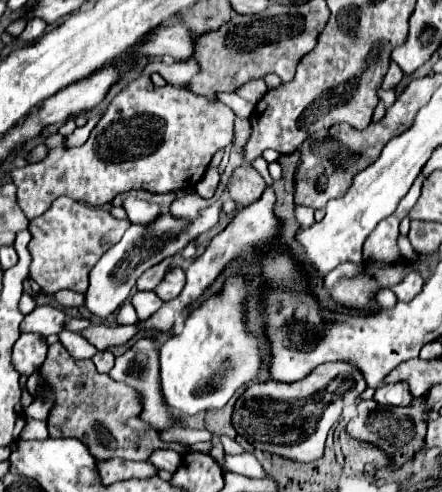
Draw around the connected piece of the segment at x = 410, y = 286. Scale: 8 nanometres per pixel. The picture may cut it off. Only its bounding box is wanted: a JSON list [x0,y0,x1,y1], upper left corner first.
[391,270,423,302]

